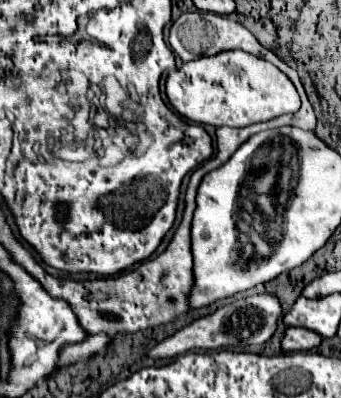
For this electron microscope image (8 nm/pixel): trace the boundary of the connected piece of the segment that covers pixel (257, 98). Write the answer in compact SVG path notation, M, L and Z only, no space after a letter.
M242 50L198 58L172 70L166 80L166 96L184 118L212 126L250 126L294 114L300 108L300 96L290 78L274 64Z

